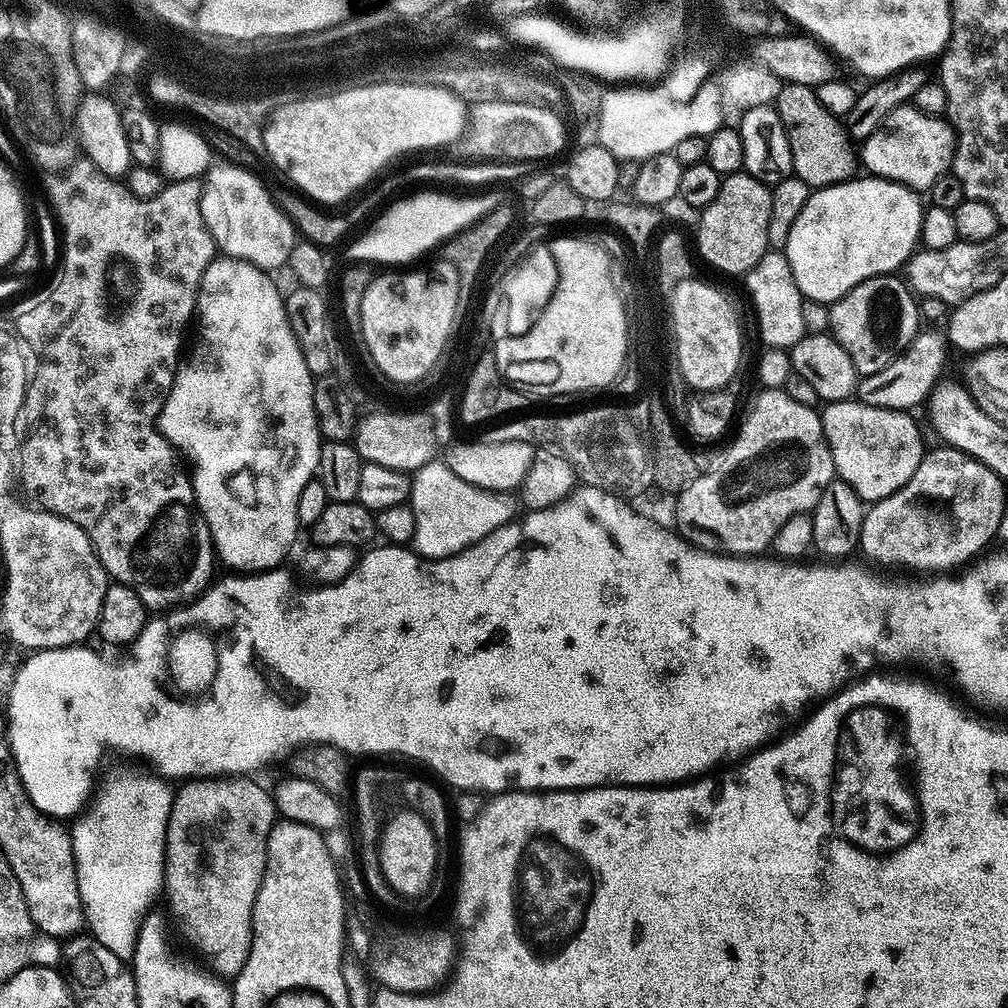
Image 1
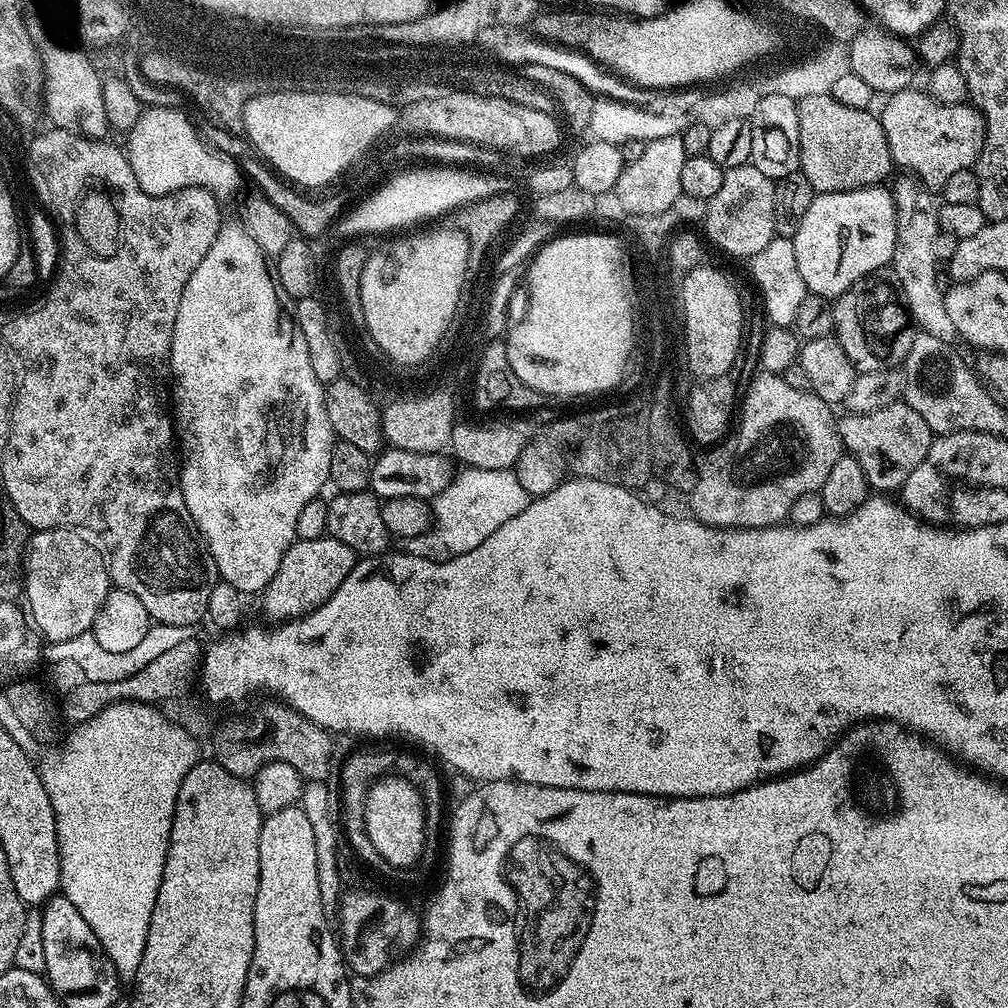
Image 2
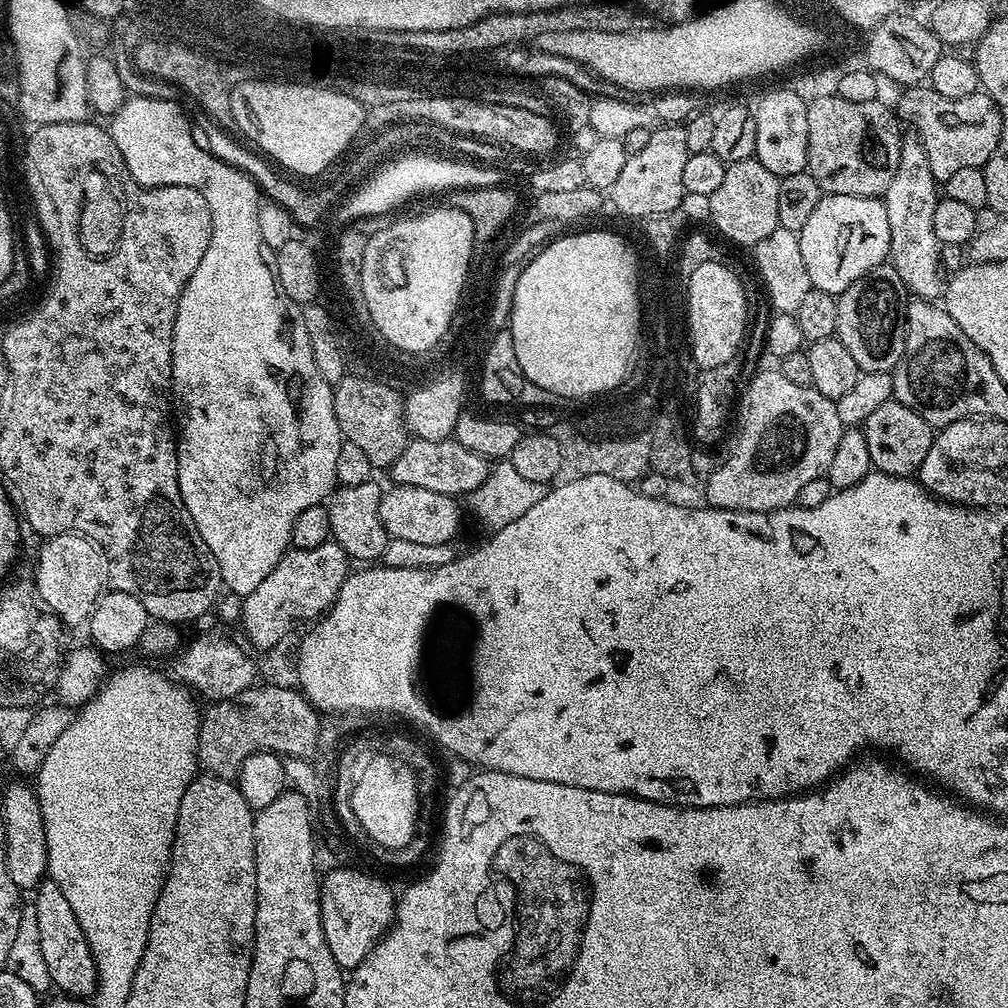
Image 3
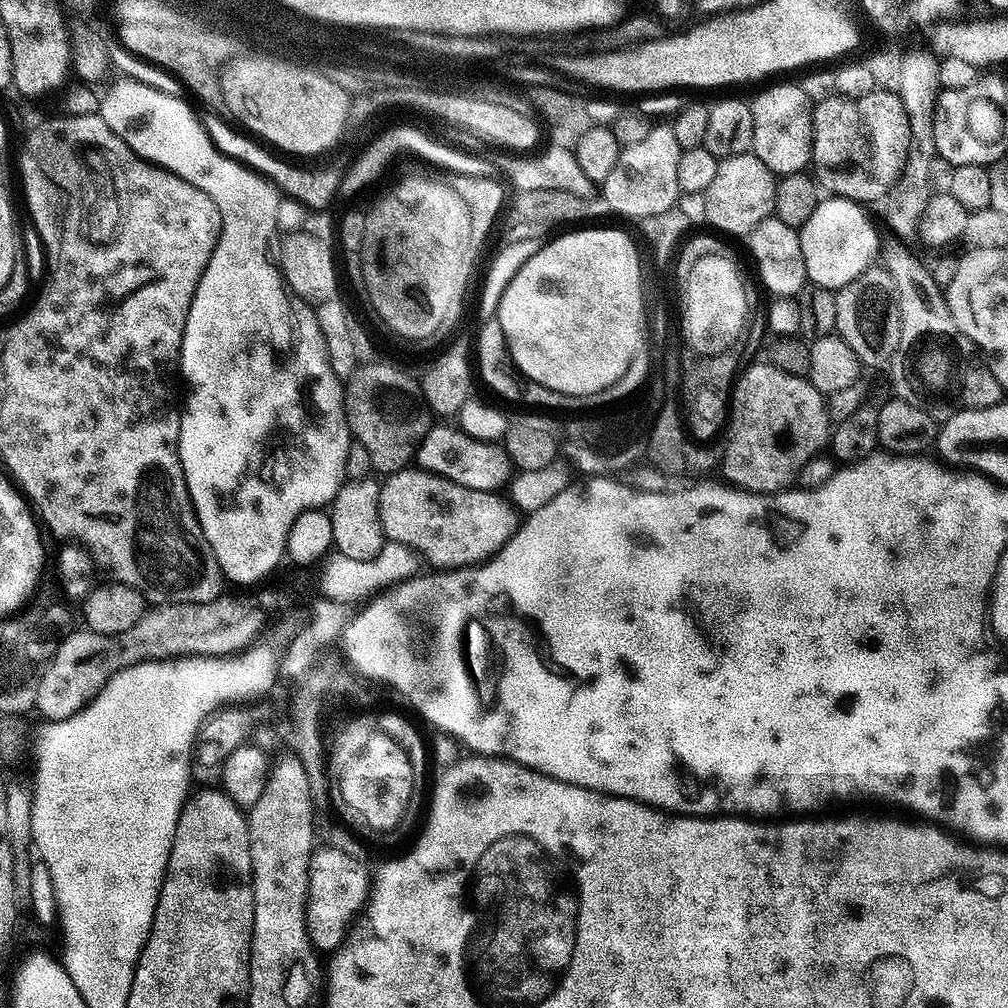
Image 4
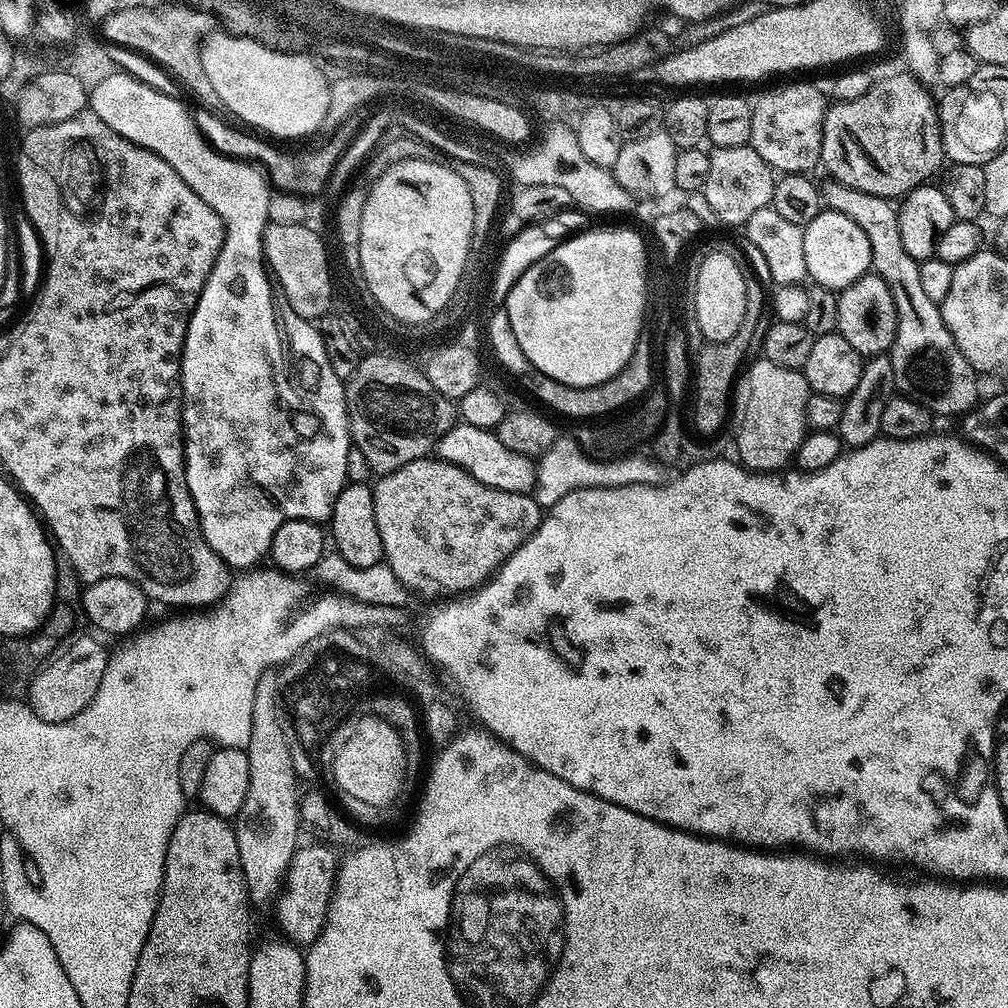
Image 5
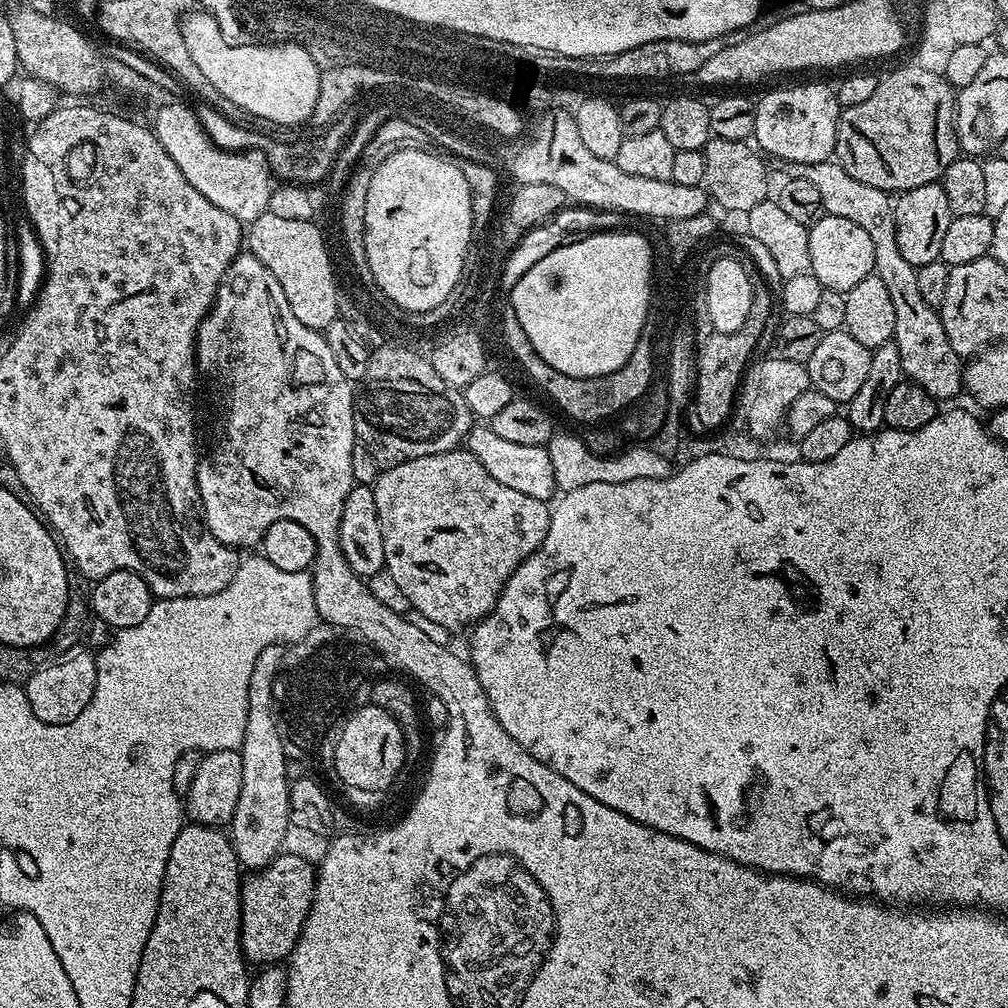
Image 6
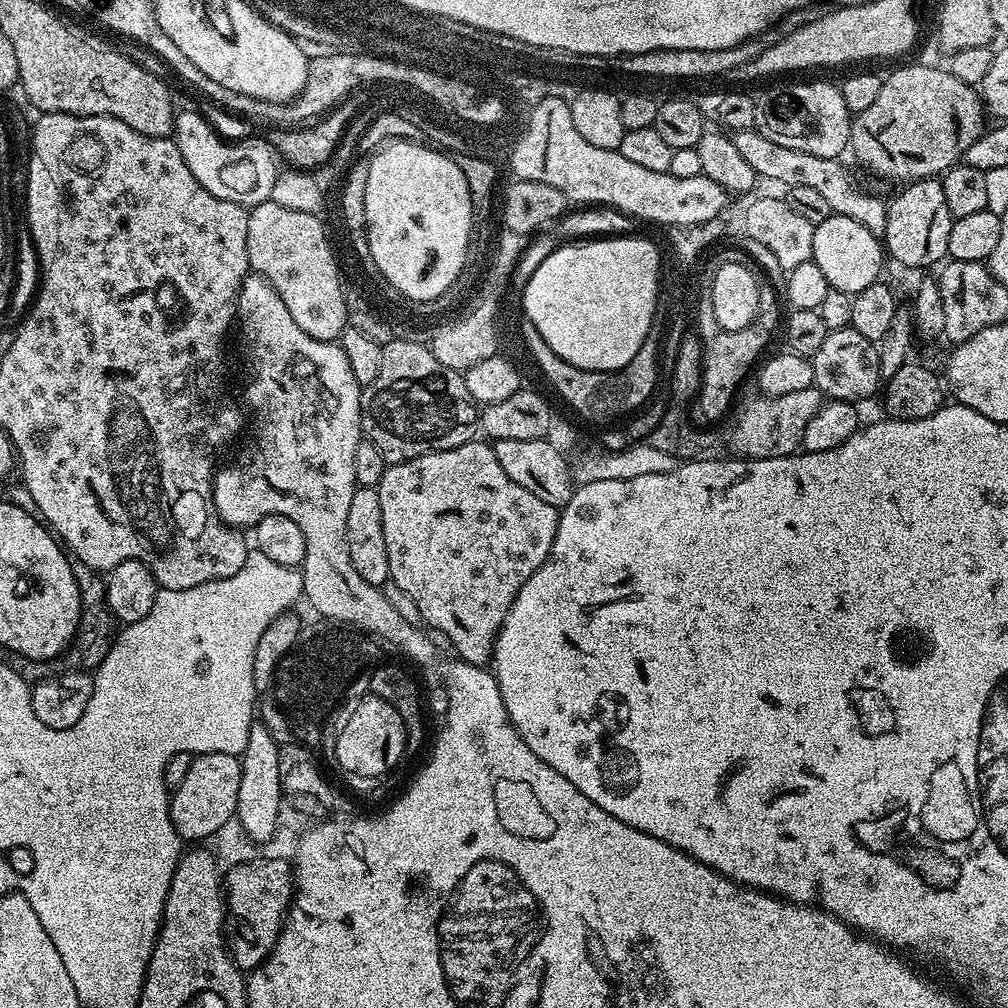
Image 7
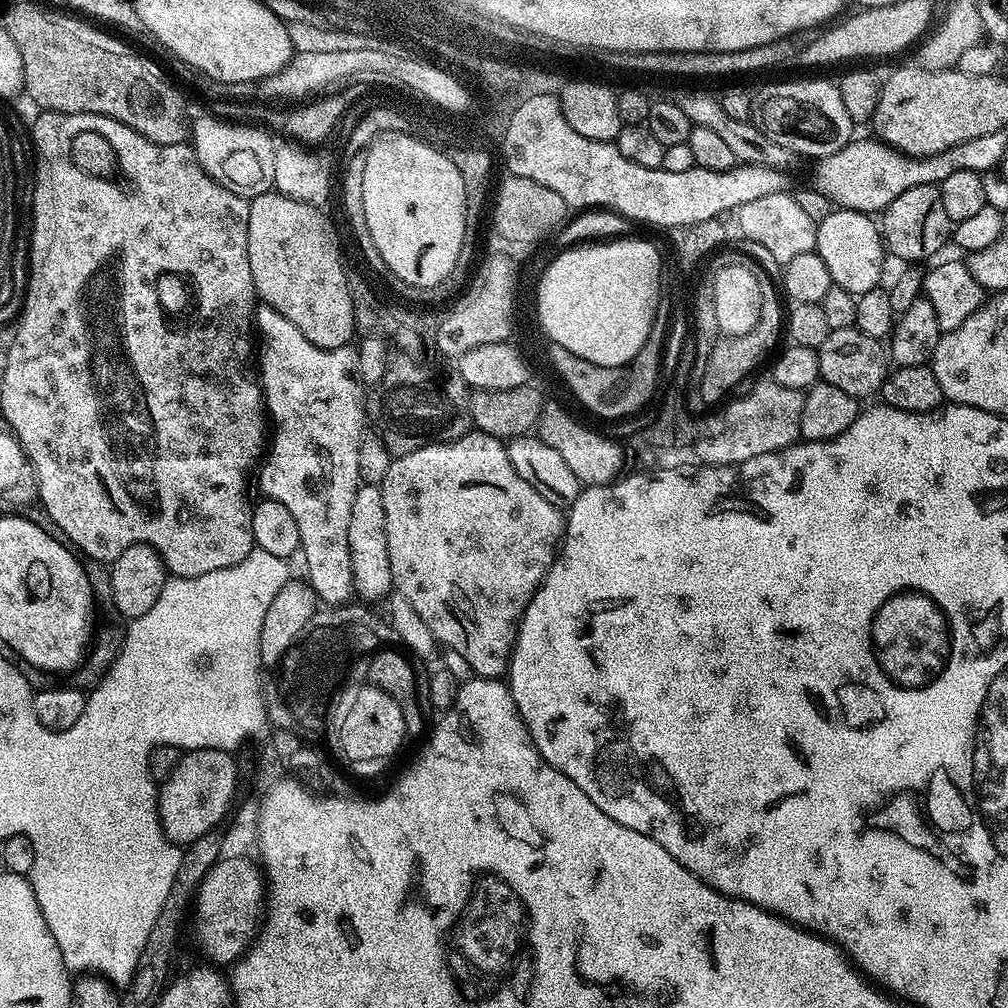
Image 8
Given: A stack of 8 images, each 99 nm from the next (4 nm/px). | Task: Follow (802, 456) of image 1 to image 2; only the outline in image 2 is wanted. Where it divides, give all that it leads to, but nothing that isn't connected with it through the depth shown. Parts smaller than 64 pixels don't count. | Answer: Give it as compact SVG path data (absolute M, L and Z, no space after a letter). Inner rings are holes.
M759 374L752 380L748 393L743 393L738 408L736 445L721 468L699 477L696 487L690 492L692 497L691 515L709 524L712 528L770 528L788 520L790 506L807 492L819 493L820 488L830 478L830 469L842 455L840 425L833 405L813 392L794 390L780 374Z

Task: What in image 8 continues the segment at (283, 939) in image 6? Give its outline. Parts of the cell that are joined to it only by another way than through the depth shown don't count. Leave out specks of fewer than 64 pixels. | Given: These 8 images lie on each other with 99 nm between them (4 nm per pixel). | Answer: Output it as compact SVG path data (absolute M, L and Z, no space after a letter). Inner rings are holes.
M246 857L220 858L205 877L202 878L194 897L194 912L196 908L196 944L205 956L207 963L212 966L231 966L240 959L252 943L257 931L258 921L262 916L262 905L266 900L266 880L261 869L252 865L253 861Z

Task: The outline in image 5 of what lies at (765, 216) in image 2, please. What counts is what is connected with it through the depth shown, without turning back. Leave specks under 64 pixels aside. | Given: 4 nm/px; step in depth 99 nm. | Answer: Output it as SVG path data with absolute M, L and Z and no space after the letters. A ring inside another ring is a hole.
M751 143L712 148L710 174L704 183L703 192L720 224L743 226L748 223L750 214L771 205L777 179L777 173L768 165L766 158L762 158L762 154L752 148Z

